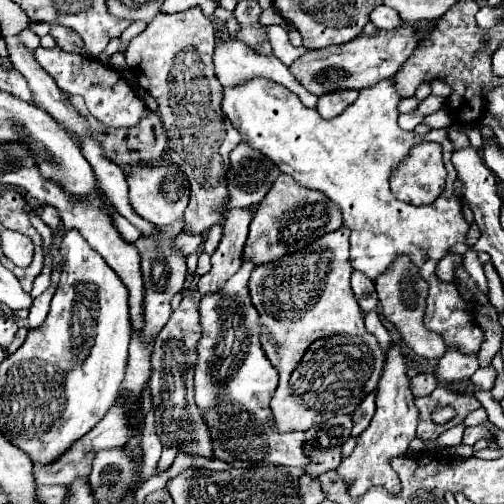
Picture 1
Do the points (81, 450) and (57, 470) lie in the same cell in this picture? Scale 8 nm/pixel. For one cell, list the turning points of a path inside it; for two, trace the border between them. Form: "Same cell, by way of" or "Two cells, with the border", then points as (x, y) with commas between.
Same cell, by way of (67, 459)

